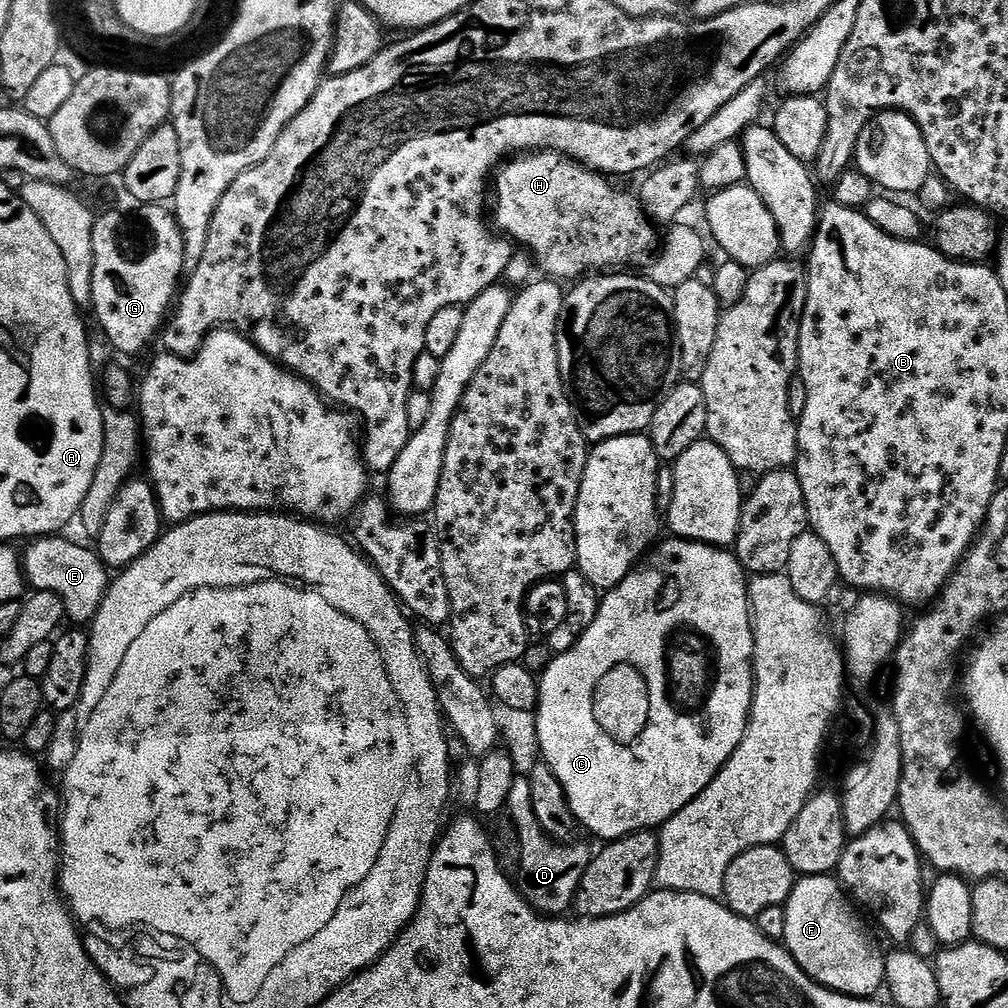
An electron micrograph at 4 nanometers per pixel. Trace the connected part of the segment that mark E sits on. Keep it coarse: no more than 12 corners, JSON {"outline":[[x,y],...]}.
{"outline":[[64,534],[22,552],[29,589],[52,591],[65,617],[95,618],[110,572]]}

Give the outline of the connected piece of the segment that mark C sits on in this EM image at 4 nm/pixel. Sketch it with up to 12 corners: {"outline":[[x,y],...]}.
{"outline":[[668,538],[538,680],[581,829],[659,829],[738,750],[743,563]]}

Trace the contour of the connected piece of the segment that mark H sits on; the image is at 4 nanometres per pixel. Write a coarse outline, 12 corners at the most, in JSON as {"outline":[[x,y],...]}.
{"outline":[[551,150],[494,176],[495,227],[545,277],[643,265],[657,225]]}

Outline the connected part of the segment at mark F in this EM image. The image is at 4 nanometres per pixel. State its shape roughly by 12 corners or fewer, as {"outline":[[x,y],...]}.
{"outline":[[835,875],[800,876],[782,944],[846,996],[885,987],[885,953]]}

